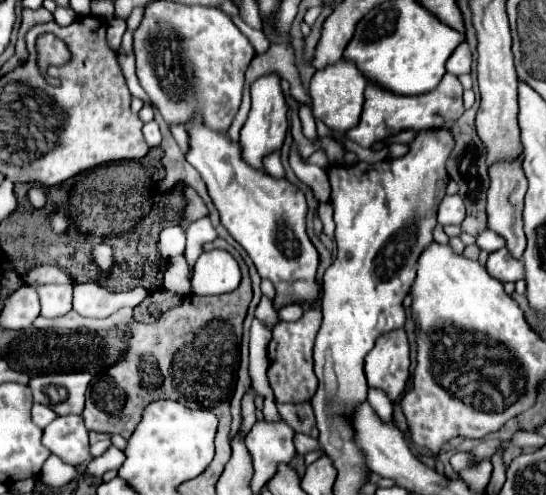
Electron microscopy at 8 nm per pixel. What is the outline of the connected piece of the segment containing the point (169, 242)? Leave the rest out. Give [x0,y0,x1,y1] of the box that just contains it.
[158,225,186,259]

